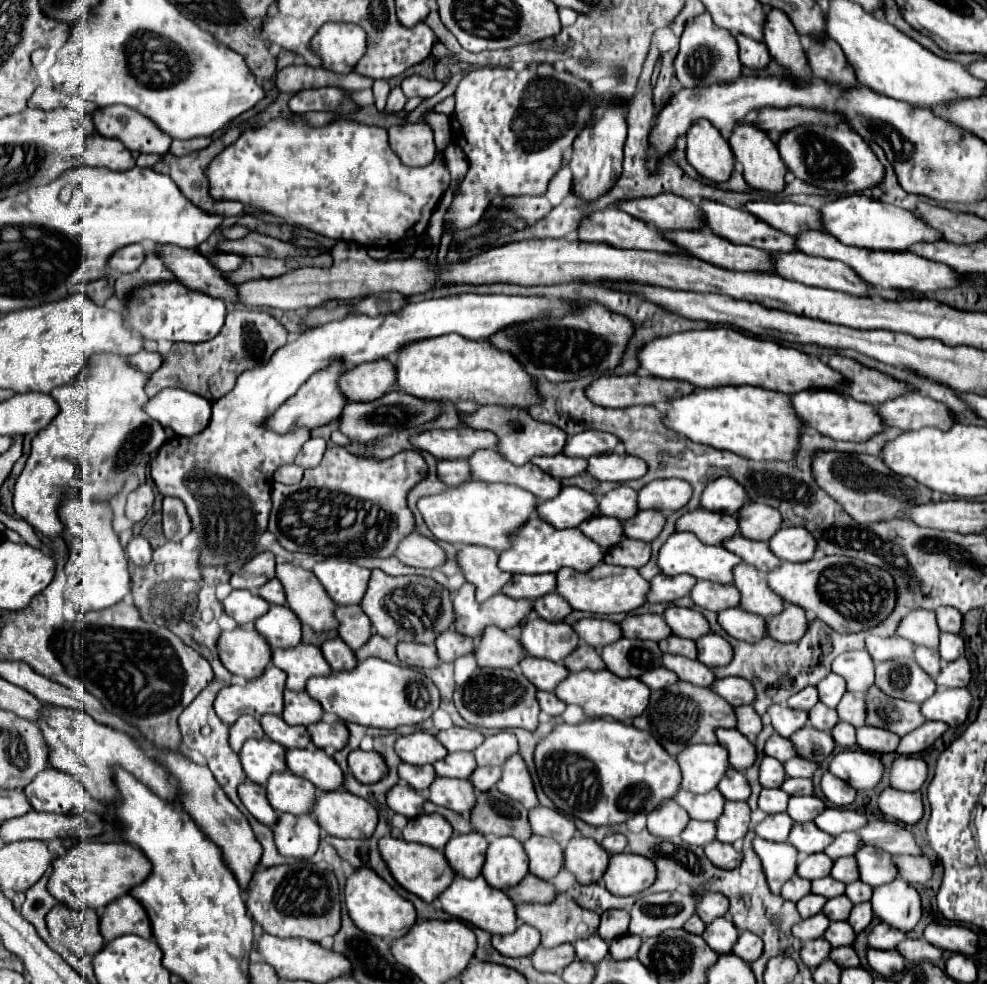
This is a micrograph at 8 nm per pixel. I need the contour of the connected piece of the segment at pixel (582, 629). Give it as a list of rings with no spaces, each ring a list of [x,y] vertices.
[[[584,618],[578,620],[574,626],[574,632],[578,634],[580,640],[584,640],[586,644],[594,646],[596,650],[600,650],[602,646],[616,642],[618,638],[622,638],[620,626],[610,622],[610,620],[600,620],[600,618]]]

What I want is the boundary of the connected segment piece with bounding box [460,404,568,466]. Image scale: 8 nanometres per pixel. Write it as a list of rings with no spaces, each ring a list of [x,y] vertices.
[[[480,406],[472,414],[460,414],[462,422],[474,430],[490,430],[498,436],[498,446],[496,450],[512,464],[522,466],[530,462],[532,456],[554,456],[560,454],[564,444],[566,444],[566,434],[560,428],[554,428],[552,424],[538,422],[534,420],[528,410],[522,408],[506,408],[506,406]]]

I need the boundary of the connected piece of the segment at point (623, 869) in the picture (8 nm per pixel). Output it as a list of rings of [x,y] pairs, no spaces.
[[[612,854],[610,864],[602,876],[608,892],[616,896],[632,896],[646,890],[656,878],[656,866],[646,856]]]

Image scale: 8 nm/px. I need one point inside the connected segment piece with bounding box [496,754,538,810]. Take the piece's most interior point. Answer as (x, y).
(515, 781)

